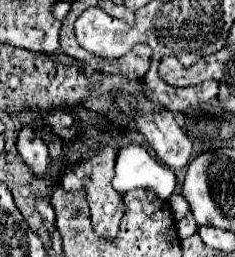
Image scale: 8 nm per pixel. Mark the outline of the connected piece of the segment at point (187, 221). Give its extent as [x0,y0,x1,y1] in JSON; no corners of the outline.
[177,214,197,240]

